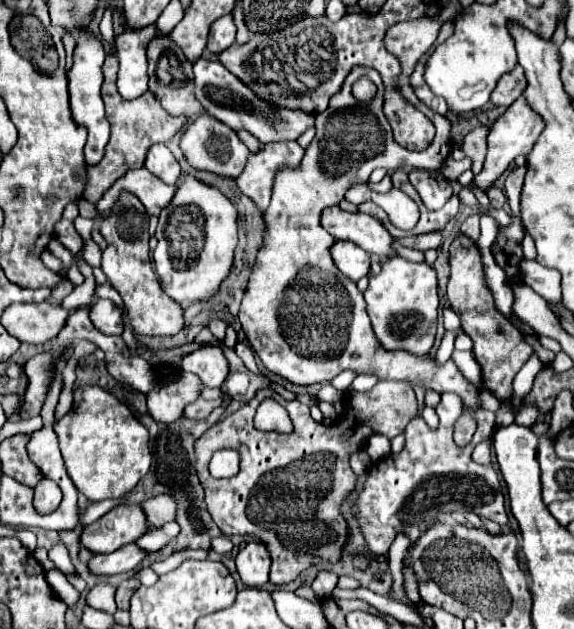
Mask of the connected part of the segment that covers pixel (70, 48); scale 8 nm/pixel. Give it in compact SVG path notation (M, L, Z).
M64 31L62 40L66 50L66 73L68 73L72 67L73 52L76 44L72 32Z

